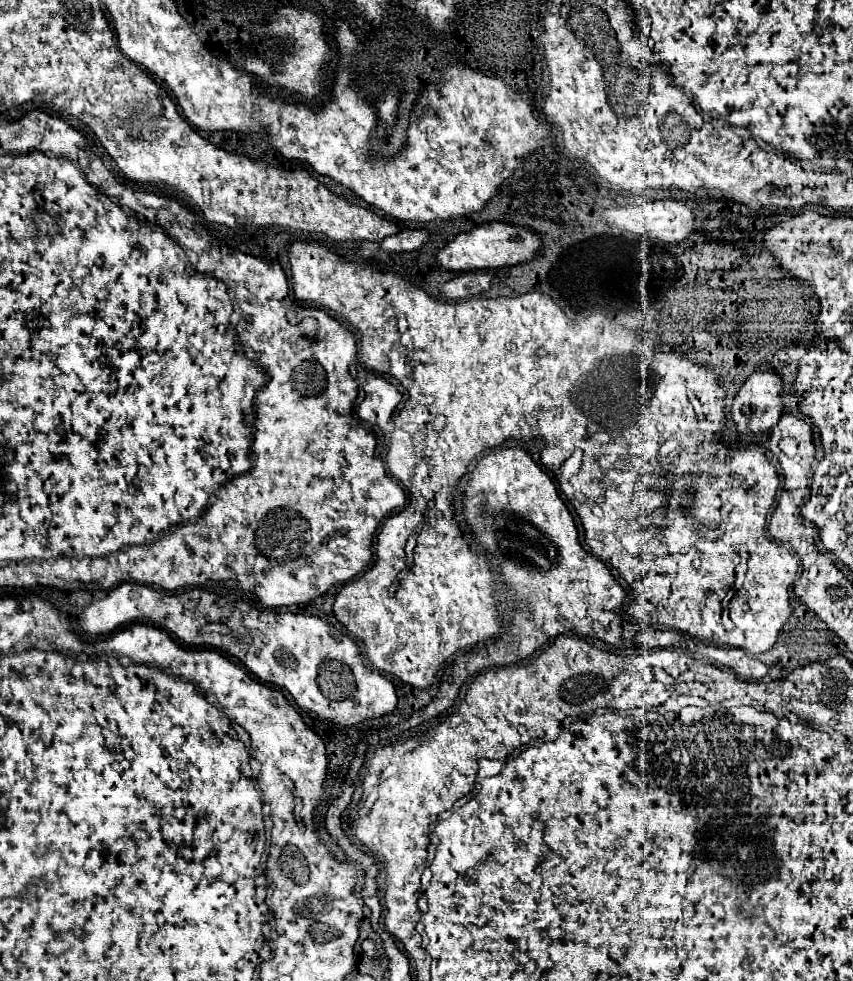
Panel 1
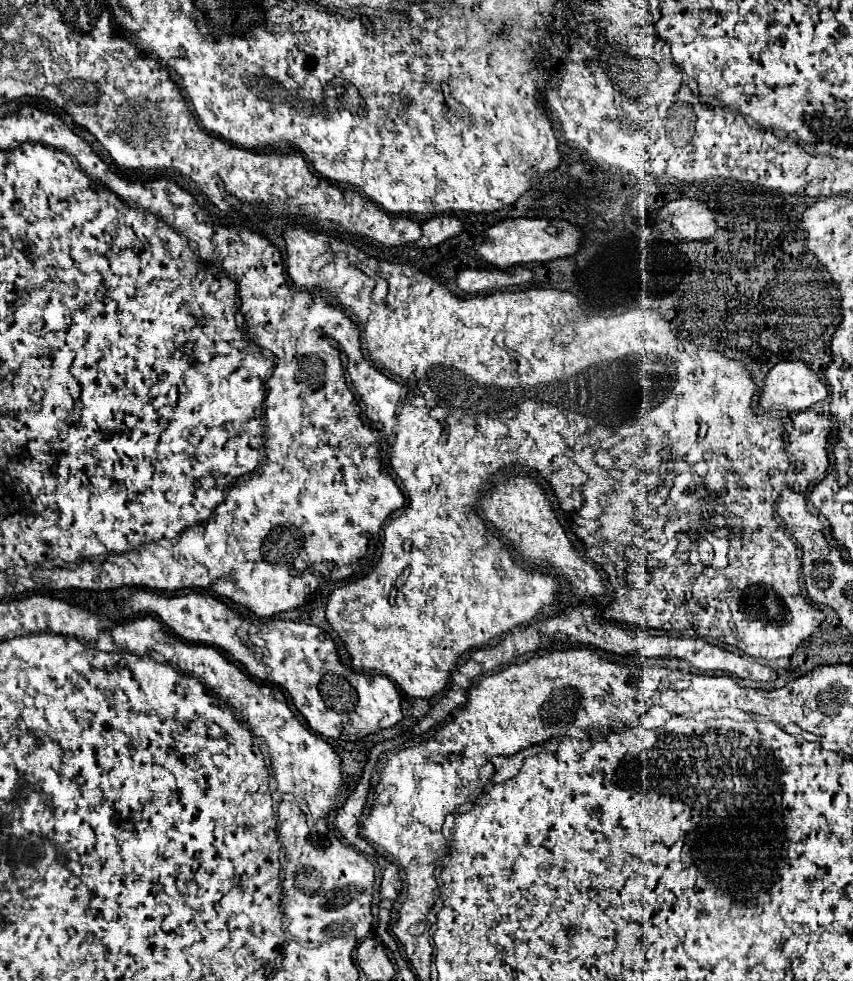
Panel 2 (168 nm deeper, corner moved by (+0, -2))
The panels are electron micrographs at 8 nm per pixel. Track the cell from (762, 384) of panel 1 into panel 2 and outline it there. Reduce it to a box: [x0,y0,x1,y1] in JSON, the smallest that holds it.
[759,361,827,411]

